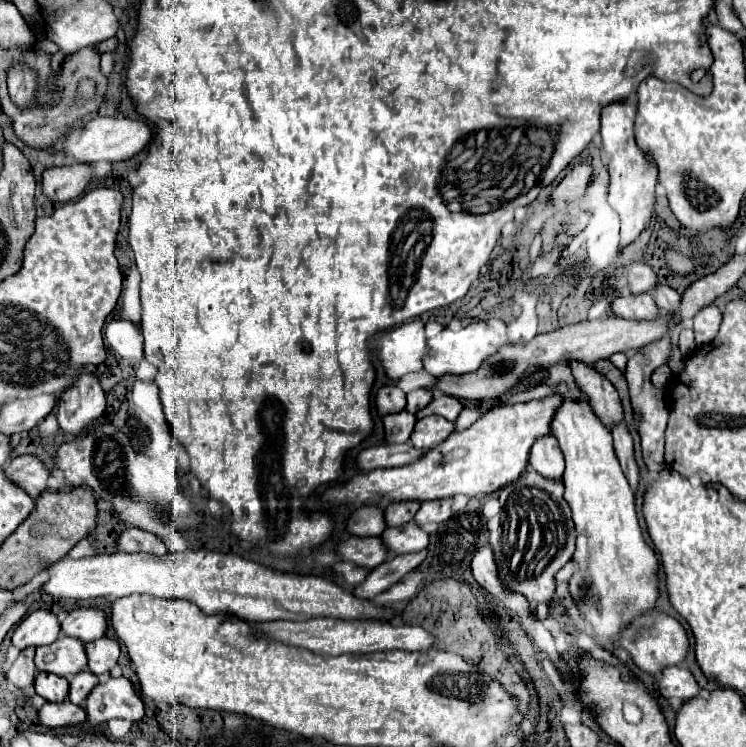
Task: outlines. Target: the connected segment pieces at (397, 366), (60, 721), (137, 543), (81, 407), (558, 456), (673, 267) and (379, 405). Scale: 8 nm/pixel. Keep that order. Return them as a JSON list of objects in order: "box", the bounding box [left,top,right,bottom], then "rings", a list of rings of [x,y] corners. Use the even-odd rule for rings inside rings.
[{"box":[374,320,426,380],"rings":[[[420,320],[400,324],[374,336],[374,354],[380,360],[386,376],[392,380],[404,374],[422,370],[422,356],[426,354],[426,334]]]},{"box":[40,700,86,728],"rings":[[[68,700],[64,702],[46,702],[40,708],[40,722],[50,728],[62,728],[68,724],[82,724],[86,720],[86,710]]]},{"box":[118,526,168,556],"rings":[[[132,526],[118,536],[118,550],[120,552],[150,552],[156,556],[164,556],[168,552],[166,544],[158,536]]]},{"box":[58,374,106,436],"rings":[[[80,374],[72,386],[60,394],[58,424],[64,432],[78,436],[88,424],[98,420],[106,410],[106,394],[94,374]]]},{"box":[530,436,564,478],"rings":[[[554,436],[538,438],[530,448],[530,466],[546,478],[562,478],[564,460]]]},{"box":[664,248,696,278],"rings":[[[666,248],[664,250],[664,258],[666,258],[670,274],[674,274],[674,276],[682,276],[684,278],[684,276],[688,276],[688,274],[692,274],[696,270],[696,264],[688,256],[678,254],[674,248]]]},{"box":[374,384,406,416],"rings":[[[394,384],[392,386],[382,386],[376,392],[374,404],[376,404],[376,410],[378,410],[380,416],[396,414],[396,412],[404,410],[404,406],[406,406],[406,394],[400,388],[396,388]]]}]

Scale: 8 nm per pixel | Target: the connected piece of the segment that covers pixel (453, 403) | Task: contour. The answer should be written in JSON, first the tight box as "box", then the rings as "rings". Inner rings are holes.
{"box":[416,394,462,422],"rings":[[[438,394],[438,396],[434,396],[434,400],[426,408],[422,408],[422,412],[416,412],[416,418],[420,420],[424,416],[436,414],[436,416],[442,416],[442,418],[454,422],[458,418],[460,410],[462,410],[462,402],[460,400],[454,400],[452,396]]]}

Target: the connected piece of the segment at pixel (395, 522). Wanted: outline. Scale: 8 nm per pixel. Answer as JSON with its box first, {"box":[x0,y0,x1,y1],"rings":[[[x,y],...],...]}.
{"box":[384,504,420,526],"rings":[[[390,504],[384,508],[386,526],[402,526],[414,518],[420,504]]]}

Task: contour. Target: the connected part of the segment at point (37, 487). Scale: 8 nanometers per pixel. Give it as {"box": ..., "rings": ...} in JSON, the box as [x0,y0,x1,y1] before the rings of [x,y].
{"box":[2,456,48,498],"rings":[[[18,456],[12,458],[8,466],[2,468],[6,478],[26,492],[30,492],[32,498],[38,498],[46,490],[48,482],[48,470],[36,456]]]}

